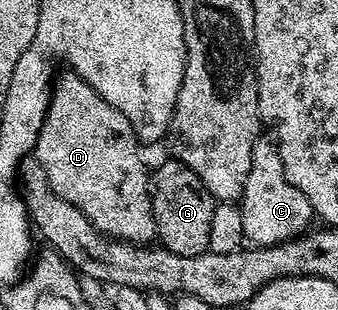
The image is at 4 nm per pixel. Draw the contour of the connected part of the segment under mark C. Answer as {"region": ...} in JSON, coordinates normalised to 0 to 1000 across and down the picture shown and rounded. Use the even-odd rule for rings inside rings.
{"region":[[[796,445],[763,448],[751,461],[743,561],[731,561],[731,600],[707,668],[719,690],[719,755],[728,777],[775,800],[799,800],[811,787],[834,787],[840,774],[888,765],[917,732],[914,706],[929,706],[932,697],[902,629],[849,574],[817,461]]]}

